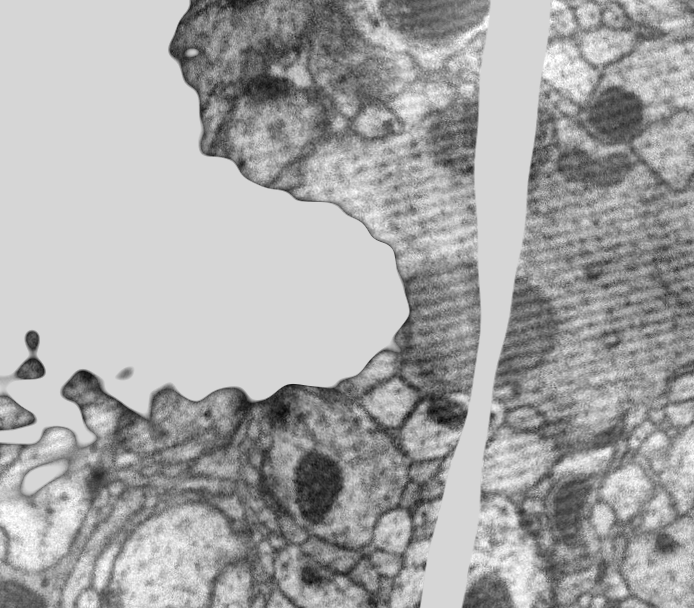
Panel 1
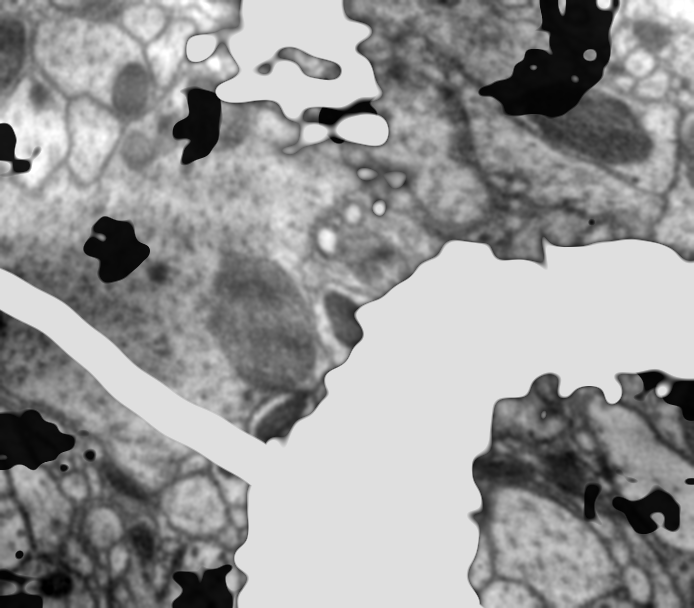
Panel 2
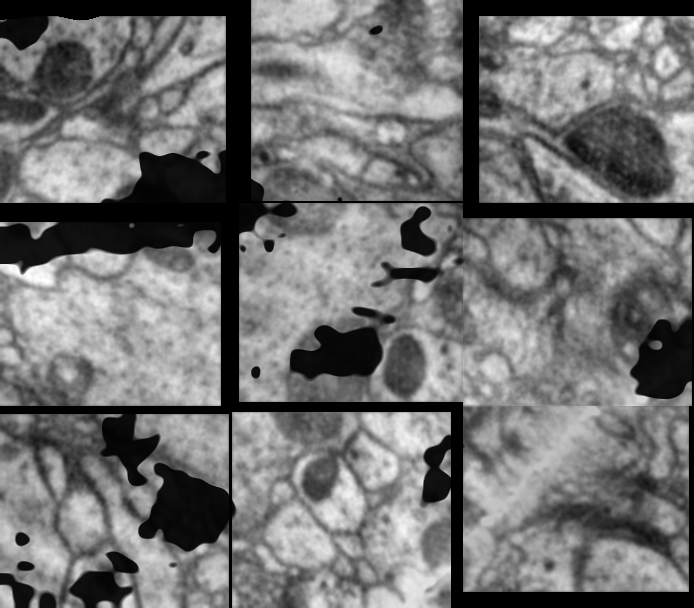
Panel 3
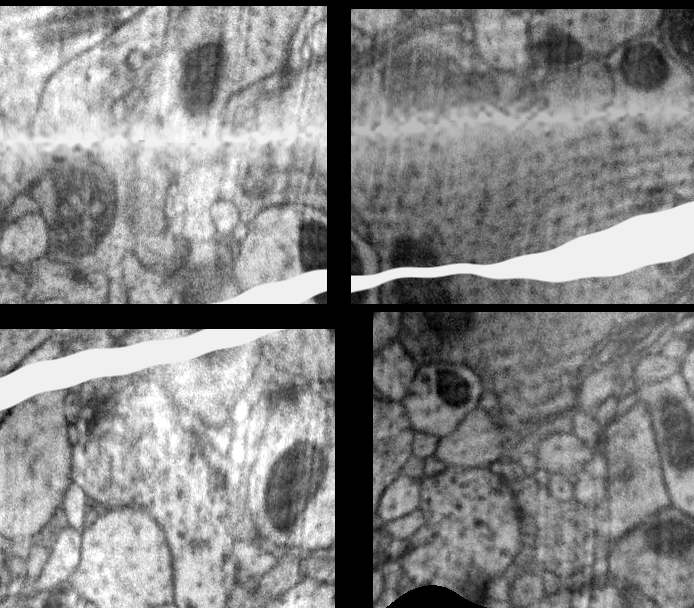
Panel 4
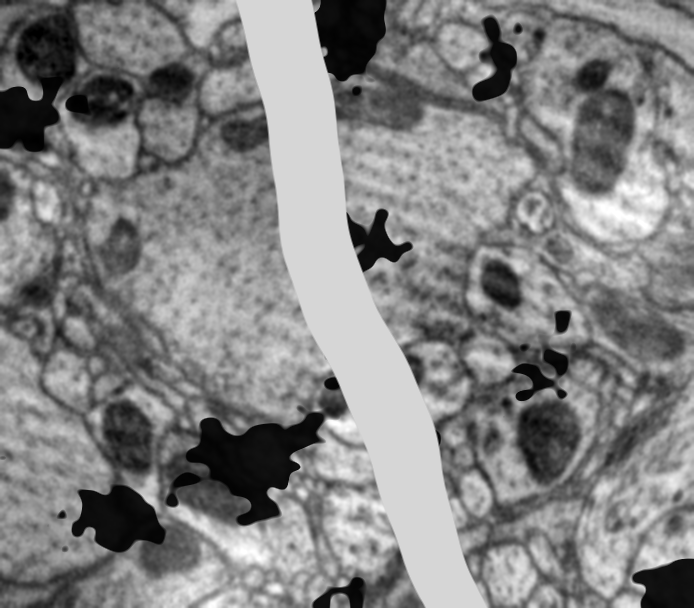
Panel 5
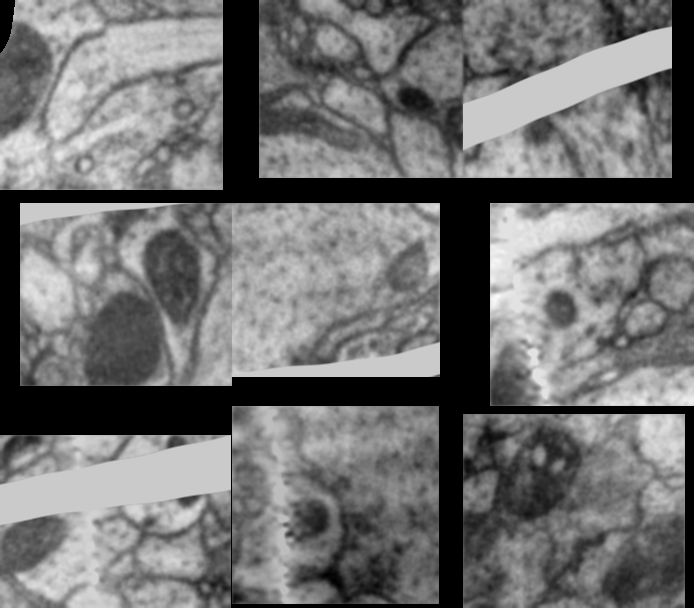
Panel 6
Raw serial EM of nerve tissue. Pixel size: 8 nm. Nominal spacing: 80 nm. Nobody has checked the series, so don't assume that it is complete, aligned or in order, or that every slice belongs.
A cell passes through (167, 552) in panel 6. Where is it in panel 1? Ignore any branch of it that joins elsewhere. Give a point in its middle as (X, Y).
(515, 465)

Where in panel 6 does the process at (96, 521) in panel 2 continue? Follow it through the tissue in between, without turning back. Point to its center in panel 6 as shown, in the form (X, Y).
(45, 291)

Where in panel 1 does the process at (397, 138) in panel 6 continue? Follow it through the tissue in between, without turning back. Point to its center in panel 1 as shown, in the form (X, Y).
(668, 148)

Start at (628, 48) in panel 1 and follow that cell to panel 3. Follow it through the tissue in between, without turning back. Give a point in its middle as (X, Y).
(159, 144)

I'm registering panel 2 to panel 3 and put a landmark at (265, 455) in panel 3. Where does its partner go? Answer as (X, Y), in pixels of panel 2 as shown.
(223, 401)

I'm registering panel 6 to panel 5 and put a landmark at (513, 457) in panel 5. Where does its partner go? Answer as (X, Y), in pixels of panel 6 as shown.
(62, 559)

